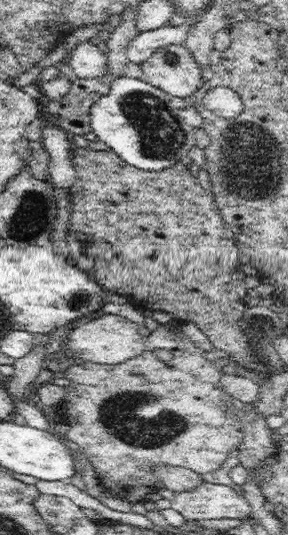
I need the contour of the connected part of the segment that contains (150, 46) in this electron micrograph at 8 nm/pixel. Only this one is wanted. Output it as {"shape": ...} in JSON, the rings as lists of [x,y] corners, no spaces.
{"shape":[[[169,24],[161,28],[140,32],[137,38],[129,44],[127,48],[127,57],[130,62],[141,64],[155,54],[157,48],[169,46],[169,44],[184,44],[187,38],[189,26],[176,26],[171,28]]]}

